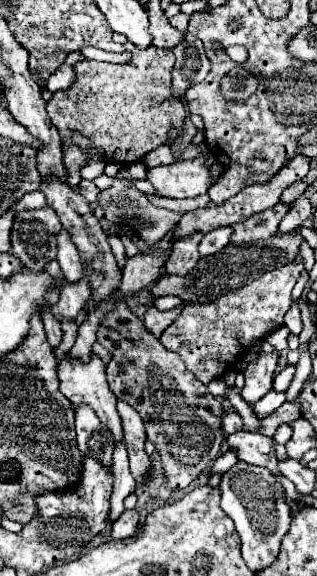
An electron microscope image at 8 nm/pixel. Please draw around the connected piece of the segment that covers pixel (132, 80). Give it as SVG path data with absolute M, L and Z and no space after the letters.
M131 42L125 43L125 49L131 54L131 62L127 64L107 64L107 62L95 62L95 60L83 60L75 64L77 80L75 84L65 92L55 92L53 98L47 102L47 114L51 122L57 126L59 134L67 138L67 152L69 152L69 140L73 132L85 134L91 140L91 146L95 154L105 158L107 162L115 162L119 166L129 166L133 162L139 162L145 154L153 152L155 148L167 144L169 146L169 130L175 128L181 136L185 130L185 104L175 100L171 96L171 70L175 64L175 56L171 50L161 50L155 46L149 46L145 50L135 50Z

